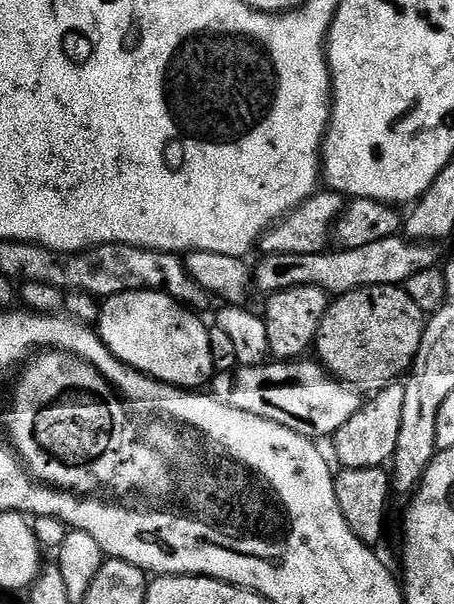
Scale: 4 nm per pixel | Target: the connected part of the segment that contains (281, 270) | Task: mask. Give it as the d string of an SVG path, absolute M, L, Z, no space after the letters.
M390 237L374 243L364 243L362 247L339 249L335 255L265 255L262 263L255 267L255 287L264 293L286 291L292 287L312 287L324 289L330 296L340 297L349 291L359 291L370 287L401 287L415 273L432 271L438 266L436 246L425 241L410 241L405 237Z

